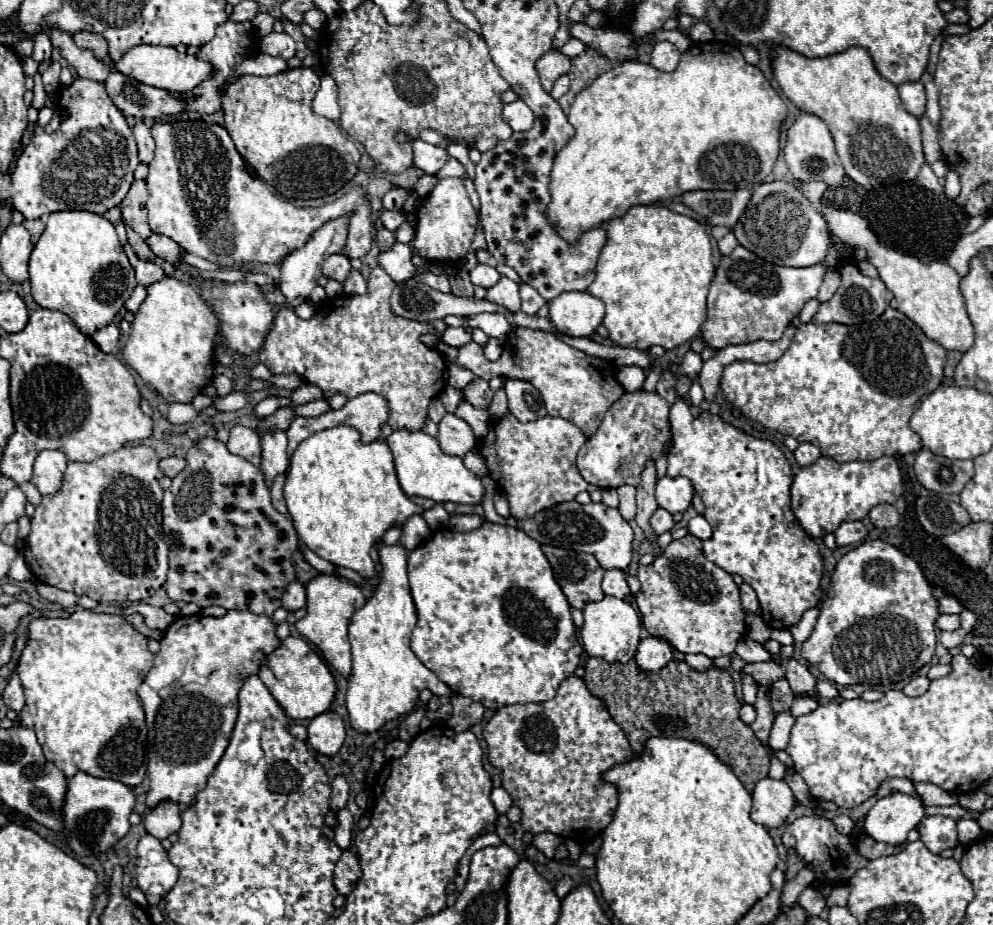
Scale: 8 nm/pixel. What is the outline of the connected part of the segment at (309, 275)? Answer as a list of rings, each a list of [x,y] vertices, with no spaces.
[[[349,215],[331,219],[327,223],[323,223],[317,231],[311,233],[309,241],[301,247],[291,251],[285,259],[283,259],[283,267],[281,267],[281,279],[279,279],[279,289],[283,291],[283,295],[287,297],[287,303],[291,307],[301,305],[309,293],[315,289],[317,279],[321,277],[321,265],[323,261],[333,255],[333,253],[343,253],[345,251],[345,243],[347,243],[347,225],[349,225]]]

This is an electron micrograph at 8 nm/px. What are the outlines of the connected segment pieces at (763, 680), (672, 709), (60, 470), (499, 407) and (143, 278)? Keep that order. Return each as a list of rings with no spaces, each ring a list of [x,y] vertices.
[[[765,661],[765,663],[747,663],[747,665],[741,669],[741,673],[751,675],[757,683],[767,685],[767,687],[769,687],[775,679],[785,677],[783,667],[779,667],[779,665],[773,663],[773,661]]]
[[[595,657],[587,659],[583,667],[585,667],[583,681],[585,681],[589,693],[599,697],[607,705],[615,723],[619,723],[619,727],[625,731],[635,755],[639,755],[643,751],[649,737],[681,737],[681,739],[689,739],[689,741],[707,745],[719,757],[721,763],[725,763],[733,769],[733,773],[739,777],[739,781],[745,785],[745,789],[749,793],[753,791],[757,781],[767,777],[769,753],[761,745],[761,741],[755,737],[755,733],[739,719],[741,701],[735,697],[731,677],[725,671],[721,671],[719,667],[713,665],[709,671],[699,673],[699,671],[693,671],[685,661],[681,661],[681,663],[671,661],[663,669],[649,673],[649,671],[639,671],[639,667],[633,659],[629,663],[607,663],[607,661],[595,659]]]
[[[41,451],[33,465],[31,483],[41,495],[55,495],[61,489],[61,479],[67,467],[67,457],[61,451]]]
[[[499,387],[493,395],[493,401],[489,403],[489,413],[491,417],[503,417],[507,413],[507,395],[505,395],[505,389]]]
[[[129,242],[123,248],[135,270],[135,277],[138,284],[148,287],[165,276],[163,269],[155,263],[138,259]]]

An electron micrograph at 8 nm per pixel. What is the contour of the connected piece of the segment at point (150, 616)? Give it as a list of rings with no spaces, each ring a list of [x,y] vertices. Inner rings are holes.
[[[133,603],[133,605],[125,608],[123,612],[124,616],[135,613],[141,613],[141,615],[145,617],[147,627],[149,627],[149,629],[157,629],[157,631],[165,631],[165,629],[171,625],[171,621],[175,619],[175,617],[171,617],[169,613],[165,613],[163,609],[151,607],[151,605],[147,605],[147,603]]]

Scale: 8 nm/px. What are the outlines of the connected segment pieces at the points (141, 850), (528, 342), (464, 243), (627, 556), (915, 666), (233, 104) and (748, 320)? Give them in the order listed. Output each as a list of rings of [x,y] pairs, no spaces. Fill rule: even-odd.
[[[153,835],[141,837],[137,845],[137,885],[147,895],[149,905],[157,905],[159,899],[175,885],[179,869],[169,861],[167,851],[161,847],[161,841]],[[159,885],[161,893],[151,893],[151,887]]]
[[[513,327],[509,339],[503,345],[503,353],[499,361],[487,361],[483,348],[471,341],[459,347],[455,365],[473,371],[481,379],[503,376],[531,381],[543,395],[547,413],[569,419],[571,423],[581,427],[581,431],[587,437],[591,437],[597,431],[605,411],[625,393],[623,387],[615,381],[613,363],[591,357],[579,349],[573,349],[551,333],[521,329],[521,327]]]
[[[441,179],[431,193],[421,201],[415,211],[415,237],[409,243],[412,252],[417,253],[429,263],[459,261],[471,251],[471,239],[477,227],[477,213],[465,191],[465,179]]]
[[[577,501],[559,503],[551,509],[539,511],[537,515],[519,521],[517,525],[529,537],[539,541],[541,545],[553,545],[563,549],[573,549],[579,553],[591,553],[599,561],[603,569],[627,569],[633,559],[633,529],[621,517],[619,509],[611,509],[603,503],[581,505]]]
[[[881,539],[865,541],[839,559],[813,633],[801,645],[801,655],[809,661],[809,665],[817,667],[839,687],[855,683],[889,685],[909,679],[925,663],[929,663],[935,653],[935,621],[939,617],[937,605],[937,599],[931,595],[931,585],[927,583],[921,567],[911,557],[903,555],[897,547]]]
[[[309,67],[287,69],[271,77],[243,75],[231,83],[221,95],[221,109],[225,129],[235,141],[237,151],[251,165],[251,169],[287,199],[319,199],[337,193],[347,181],[353,179],[359,165],[359,151],[353,141],[341,131],[337,121],[313,113],[311,101],[319,89],[319,75]]]
[[[737,245],[729,255],[719,257],[719,265],[709,287],[707,319],[701,325],[705,343],[713,349],[723,349],[727,345],[751,343],[755,339],[779,339],[787,323],[799,315],[805,301],[817,297],[825,271],[827,265],[823,263],[801,269],[773,265],[747,251],[743,245]]]

